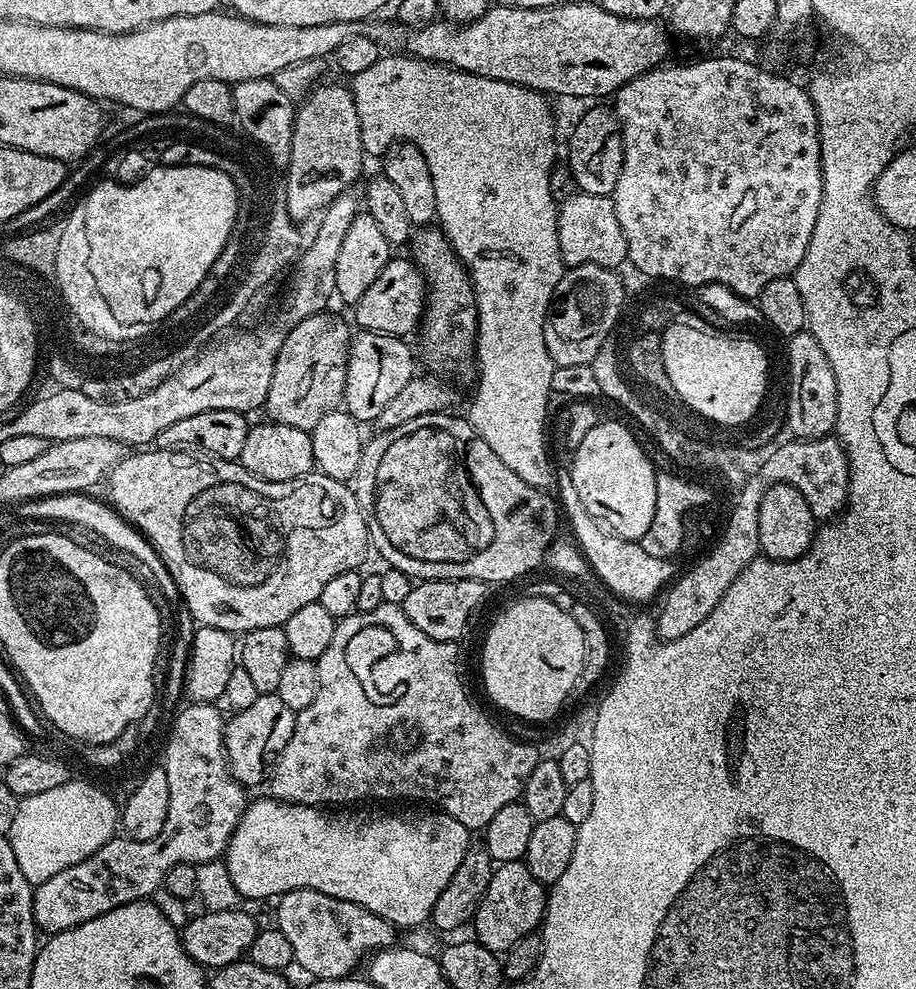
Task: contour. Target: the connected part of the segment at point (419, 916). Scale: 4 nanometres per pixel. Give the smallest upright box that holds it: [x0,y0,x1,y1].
[222,799,470,929]

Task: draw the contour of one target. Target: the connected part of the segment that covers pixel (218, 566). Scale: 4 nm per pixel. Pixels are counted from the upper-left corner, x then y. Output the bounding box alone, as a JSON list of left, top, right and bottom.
[106,446,370,634]

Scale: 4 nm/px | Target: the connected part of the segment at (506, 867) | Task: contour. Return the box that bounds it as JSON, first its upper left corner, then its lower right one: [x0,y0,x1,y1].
[474,860,546,954]

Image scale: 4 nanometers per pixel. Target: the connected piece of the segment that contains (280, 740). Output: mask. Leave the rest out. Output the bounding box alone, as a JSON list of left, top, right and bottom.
[224,694,296,786]

